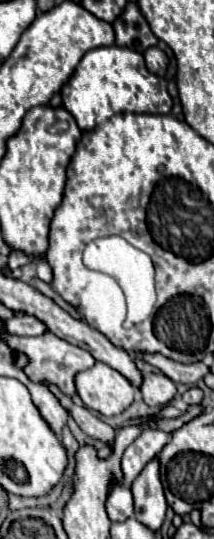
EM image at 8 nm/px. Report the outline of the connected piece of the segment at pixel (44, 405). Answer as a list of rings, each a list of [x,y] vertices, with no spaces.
[[[26,382],[26,386],[28,386],[28,390],[32,394],[32,402],[40,410],[42,418],[50,424],[50,428],[54,432],[62,432],[62,428],[66,426],[66,420],[68,420],[68,410],[60,404],[60,400],[50,392],[48,386],[34,384],[34,382]]]

